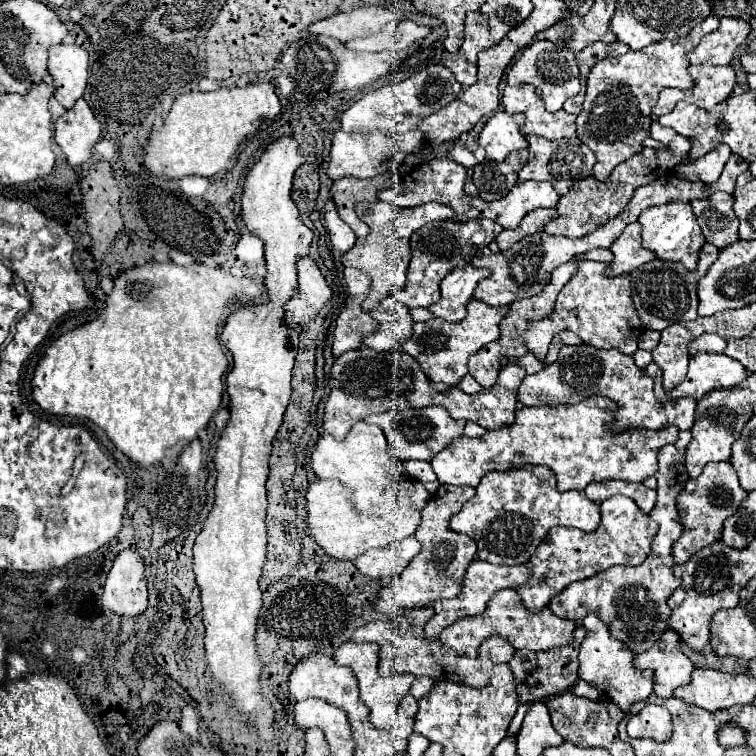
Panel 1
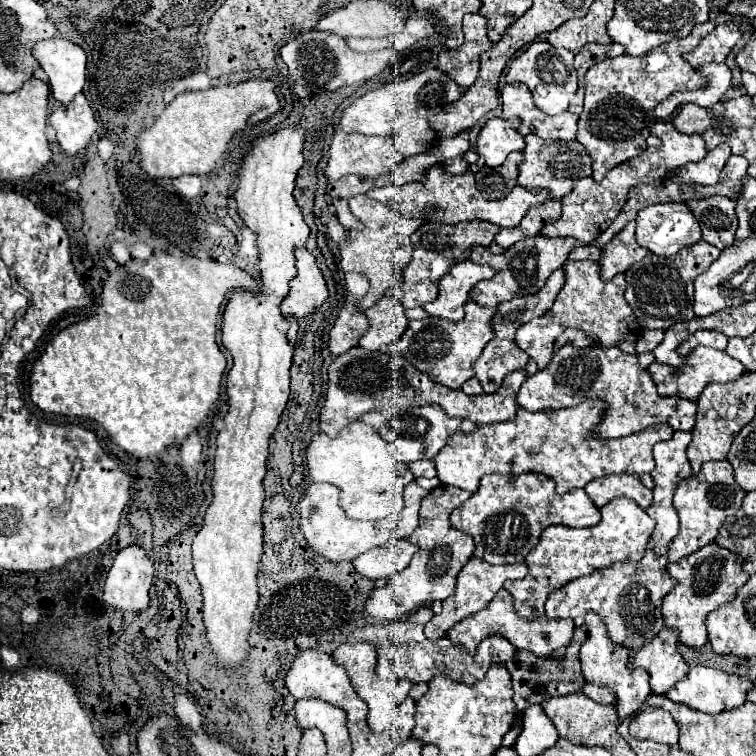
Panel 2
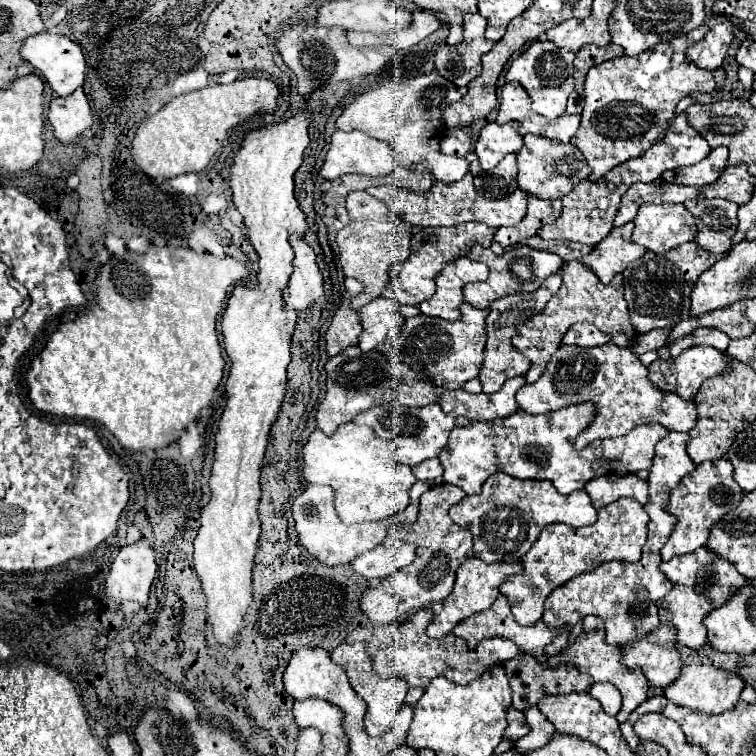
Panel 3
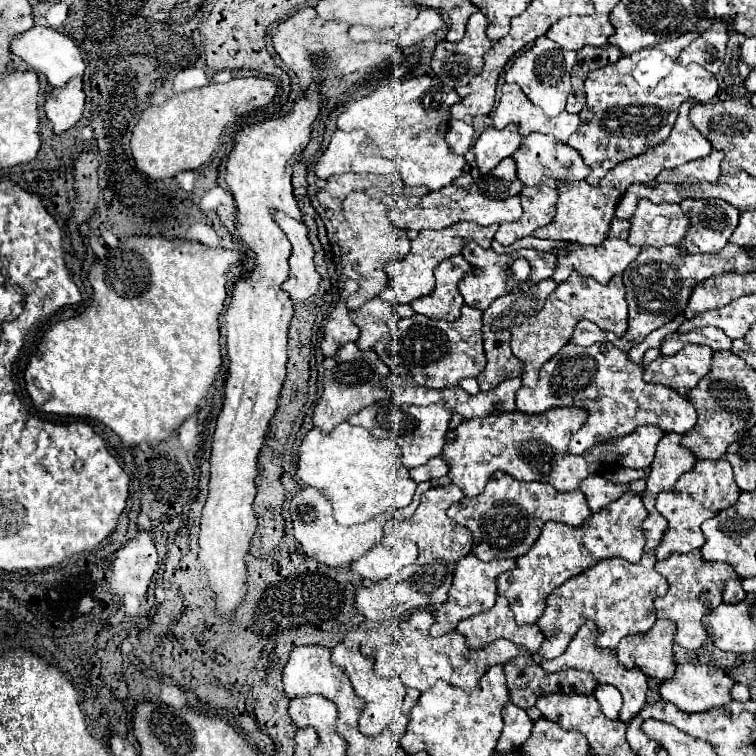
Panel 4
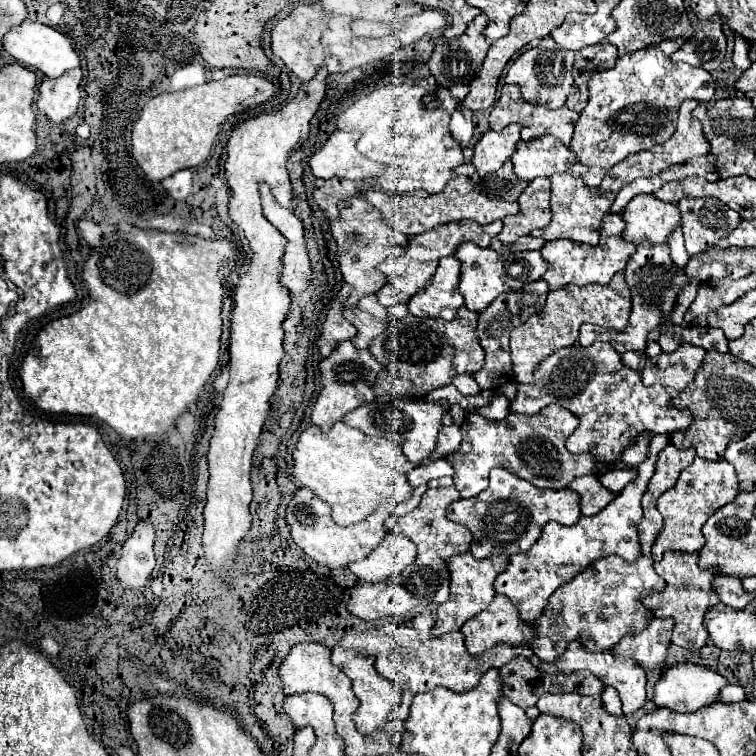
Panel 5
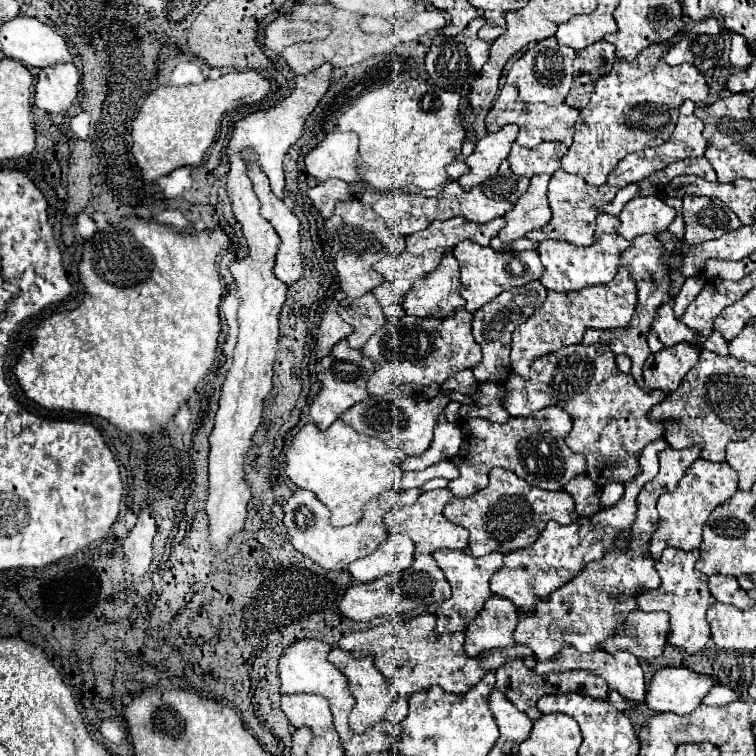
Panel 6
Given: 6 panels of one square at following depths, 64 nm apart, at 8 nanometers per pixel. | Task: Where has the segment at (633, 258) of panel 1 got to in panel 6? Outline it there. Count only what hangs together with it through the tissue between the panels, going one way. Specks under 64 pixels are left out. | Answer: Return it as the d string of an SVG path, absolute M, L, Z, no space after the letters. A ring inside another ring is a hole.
M600 214L596 220L596 242L592 246L576 246L566 240L544 240L542 246L538 246L538 252L542 250L542 264L546 268L540 282L554 292L582 290L594 284L608 284L620 268L622 252L630 248L630 242L616 232L618 226L620 220L616 216Z

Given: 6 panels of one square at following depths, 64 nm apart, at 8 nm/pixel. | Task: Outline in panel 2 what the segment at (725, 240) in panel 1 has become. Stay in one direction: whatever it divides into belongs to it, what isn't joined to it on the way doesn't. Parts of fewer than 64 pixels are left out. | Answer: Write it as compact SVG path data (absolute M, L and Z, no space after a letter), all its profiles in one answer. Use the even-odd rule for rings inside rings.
M712 196L704 200L688 200L686 202L692 214L696 216L702 238L716 246L716 248L728 248L734 242L734 232L738 228L738 218L734 214L734 200L726 196Z

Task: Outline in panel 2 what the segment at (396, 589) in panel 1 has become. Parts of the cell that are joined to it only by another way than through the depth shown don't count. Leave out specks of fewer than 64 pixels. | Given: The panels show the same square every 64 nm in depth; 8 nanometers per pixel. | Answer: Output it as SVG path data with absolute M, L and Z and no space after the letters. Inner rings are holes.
M440 484L422 500L420 524L414 530L414 534L410 536L410 540L416 542L420 546L420 550L414 554L414 558L406 570L396 572L394 576L390 577L390 582L386 586L376 588L370 594L370 598L366 602L366 610L370 616L374 616L382 622L400 620L402 616L414 612L420 606L426 606L434 600L444 600L454 594L456 578L458 578L460 570L464 568L464 564L474 554L474 540L472 540L472 536L468 536L460 530L454 530L450 526L448 518L450 518L452 510L460 508L460 504L466 502L470 496L472 496L472 492L468 492L468 490L464 492L462 488Z

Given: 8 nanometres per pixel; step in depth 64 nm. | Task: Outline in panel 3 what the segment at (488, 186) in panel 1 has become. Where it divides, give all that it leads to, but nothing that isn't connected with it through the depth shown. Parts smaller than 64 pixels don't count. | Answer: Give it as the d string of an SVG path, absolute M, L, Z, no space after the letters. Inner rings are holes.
M508 154L492 172L480 172L474 178L474 184L484 198L506 198L518 186L516 174L516 154Z

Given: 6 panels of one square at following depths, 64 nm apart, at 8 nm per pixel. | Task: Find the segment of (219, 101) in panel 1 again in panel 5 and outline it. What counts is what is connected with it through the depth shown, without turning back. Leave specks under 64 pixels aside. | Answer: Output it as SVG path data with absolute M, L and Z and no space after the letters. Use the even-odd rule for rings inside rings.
M236 74L236 76L228 76L224 80L206 82L202 86L182 90L176 94L158 94L142 108L140 118L132 126L132 156L136 158L138 166L144 170L146 178L154 180L154 182L164 180L178 170L196 168L208 160L208 156L214 148L214 142L220 134L220 128L230 116L244 112L252 106L264 104L272 94L274 94L274 84L262 76L256 76L256 74Z

